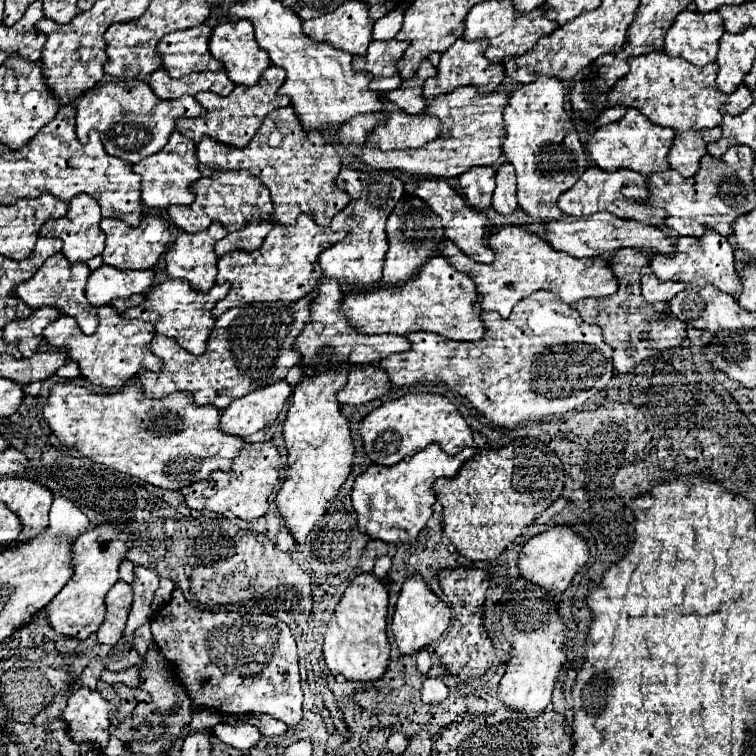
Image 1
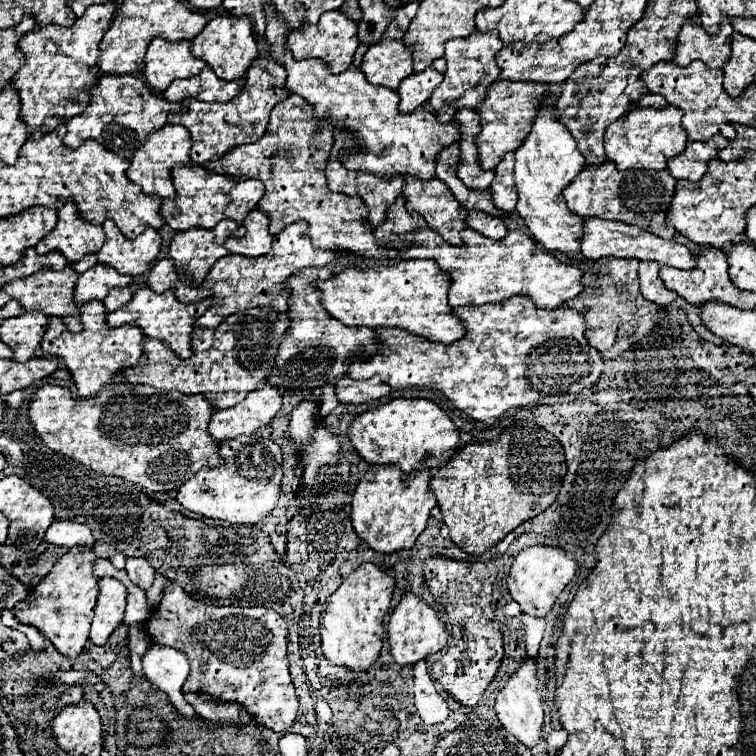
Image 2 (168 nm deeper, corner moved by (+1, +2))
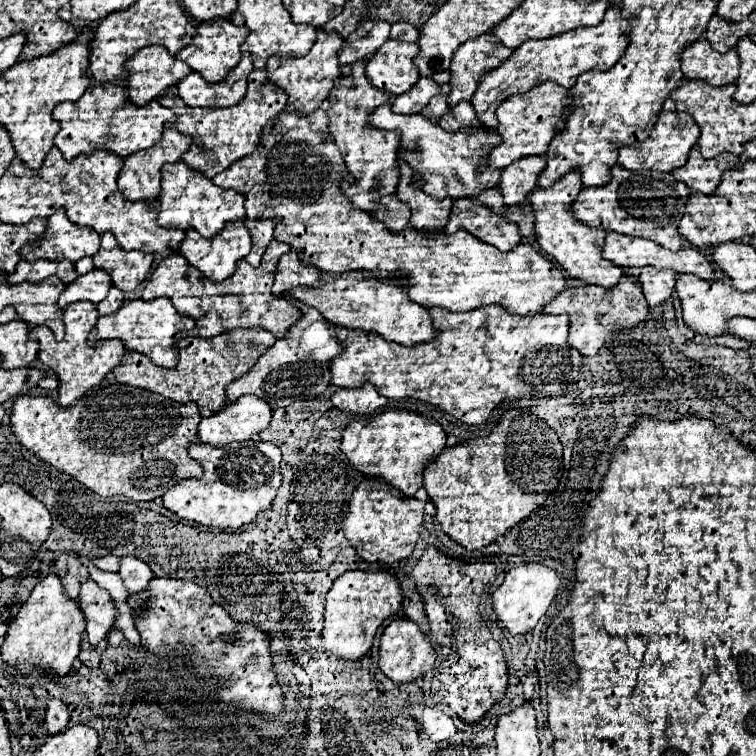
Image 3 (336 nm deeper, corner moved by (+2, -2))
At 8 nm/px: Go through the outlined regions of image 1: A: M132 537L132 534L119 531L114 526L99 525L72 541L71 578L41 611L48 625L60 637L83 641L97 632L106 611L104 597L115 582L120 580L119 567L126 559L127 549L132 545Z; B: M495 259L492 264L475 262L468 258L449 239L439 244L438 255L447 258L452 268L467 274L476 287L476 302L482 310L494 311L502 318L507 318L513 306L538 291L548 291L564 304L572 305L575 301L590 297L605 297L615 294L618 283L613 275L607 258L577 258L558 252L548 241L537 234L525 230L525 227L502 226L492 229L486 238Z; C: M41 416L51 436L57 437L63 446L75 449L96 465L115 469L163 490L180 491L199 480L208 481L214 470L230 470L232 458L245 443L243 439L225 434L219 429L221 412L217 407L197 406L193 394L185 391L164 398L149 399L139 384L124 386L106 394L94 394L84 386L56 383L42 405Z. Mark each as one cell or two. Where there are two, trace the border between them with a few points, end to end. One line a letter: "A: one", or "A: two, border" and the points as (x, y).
A: one
B: one
C: one

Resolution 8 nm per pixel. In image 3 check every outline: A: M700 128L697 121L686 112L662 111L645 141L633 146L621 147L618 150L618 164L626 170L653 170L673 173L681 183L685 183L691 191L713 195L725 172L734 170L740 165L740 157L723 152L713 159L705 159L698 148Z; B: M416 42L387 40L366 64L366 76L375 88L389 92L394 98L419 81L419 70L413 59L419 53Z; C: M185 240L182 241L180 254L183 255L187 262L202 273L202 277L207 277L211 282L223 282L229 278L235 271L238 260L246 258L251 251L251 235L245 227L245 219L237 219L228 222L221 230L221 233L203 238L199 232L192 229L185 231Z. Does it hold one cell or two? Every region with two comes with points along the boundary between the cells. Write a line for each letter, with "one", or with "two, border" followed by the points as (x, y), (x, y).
A: two, border (697, 145), (689, 152), (685, 163), (671, 172)
B: one
C: one

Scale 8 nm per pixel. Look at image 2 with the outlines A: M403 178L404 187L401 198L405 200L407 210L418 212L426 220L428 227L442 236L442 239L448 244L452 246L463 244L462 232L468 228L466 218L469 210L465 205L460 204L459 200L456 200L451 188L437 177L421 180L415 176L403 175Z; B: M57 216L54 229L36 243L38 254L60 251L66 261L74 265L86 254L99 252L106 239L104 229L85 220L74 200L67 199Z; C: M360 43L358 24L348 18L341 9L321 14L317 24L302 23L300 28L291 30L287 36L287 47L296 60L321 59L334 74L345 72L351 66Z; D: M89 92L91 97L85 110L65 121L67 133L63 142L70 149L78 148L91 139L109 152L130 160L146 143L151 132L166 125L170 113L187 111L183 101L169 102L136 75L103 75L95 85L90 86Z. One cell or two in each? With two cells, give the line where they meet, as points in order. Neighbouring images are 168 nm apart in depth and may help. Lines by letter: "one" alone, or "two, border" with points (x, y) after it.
A: one
B: one
C: one
D: one

